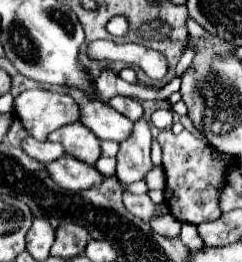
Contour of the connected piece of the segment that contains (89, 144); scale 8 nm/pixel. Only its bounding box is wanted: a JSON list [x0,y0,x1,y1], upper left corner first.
[49,121,101,165]

